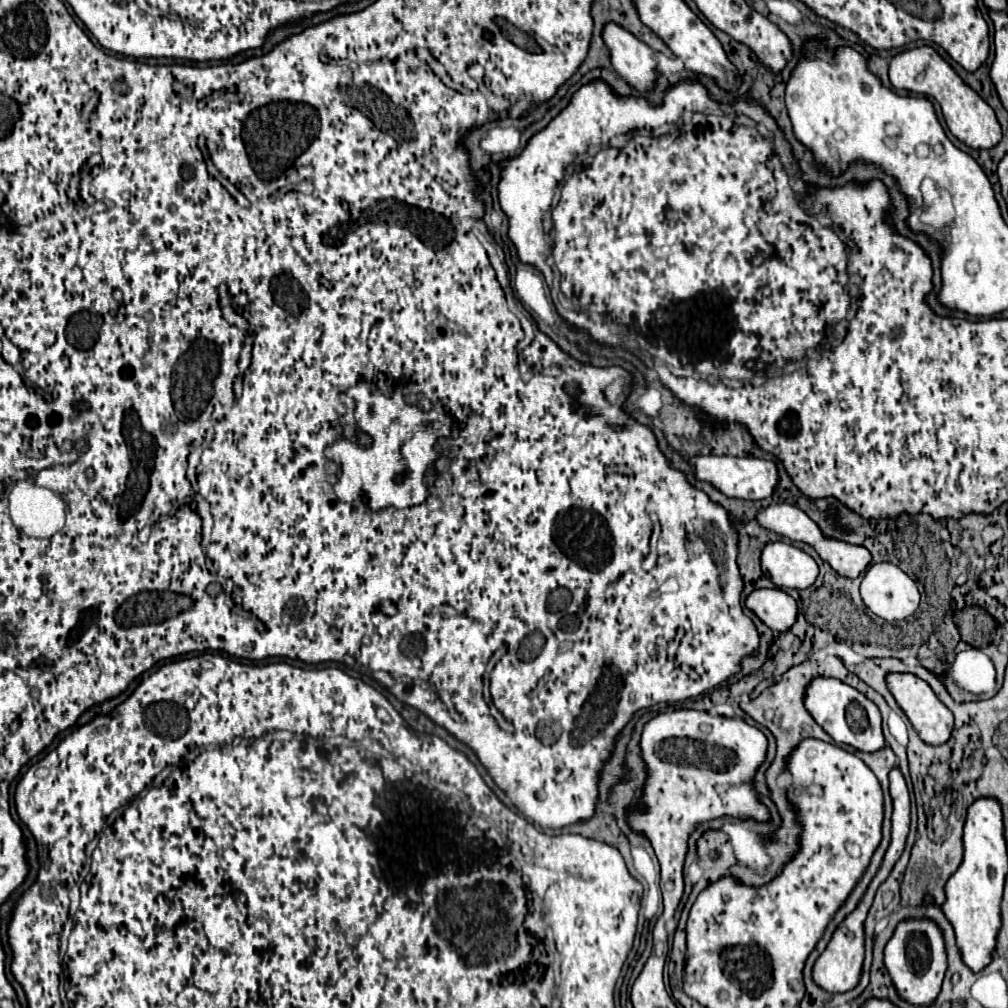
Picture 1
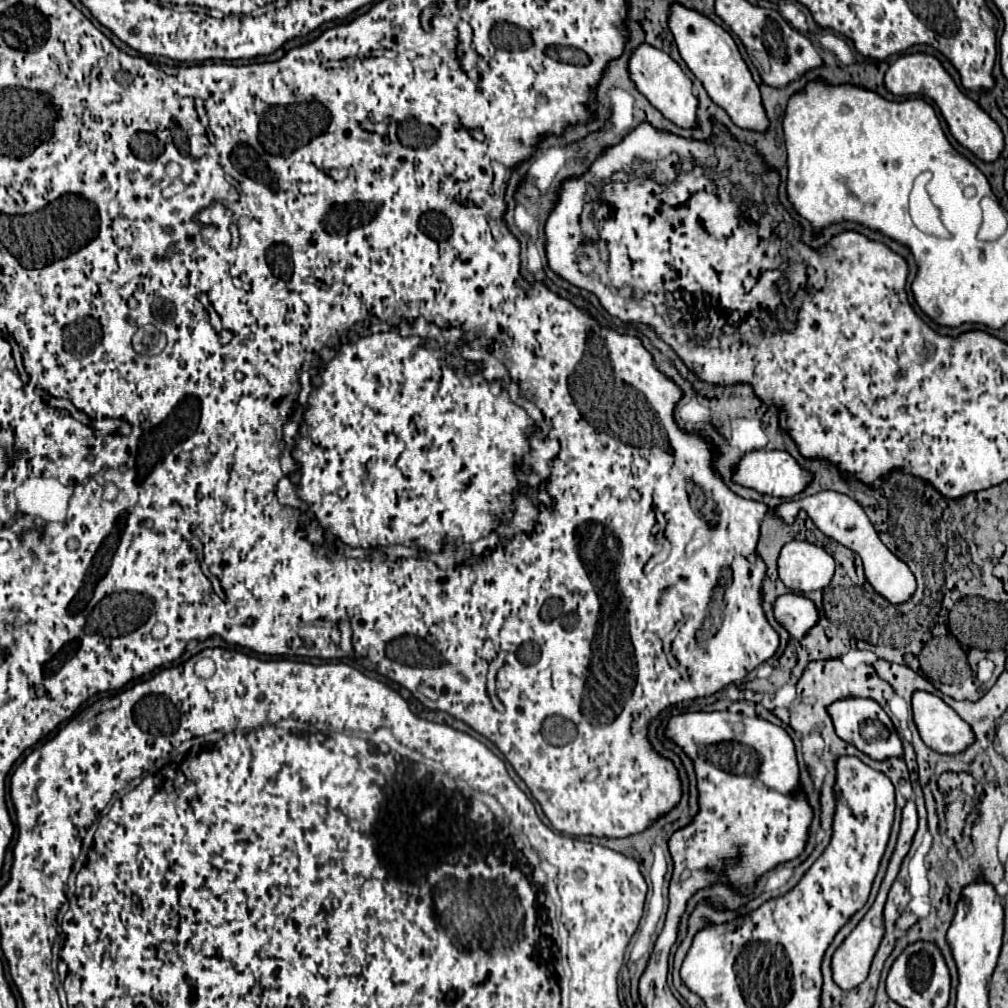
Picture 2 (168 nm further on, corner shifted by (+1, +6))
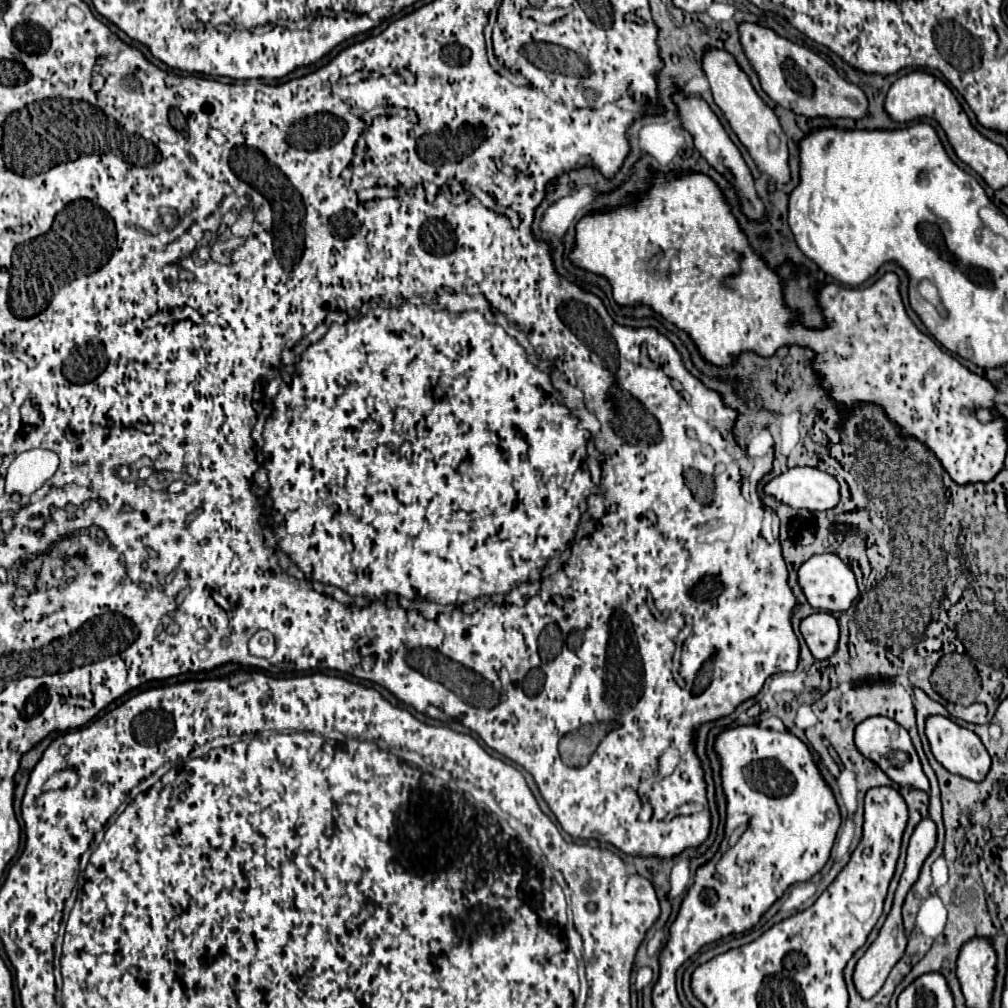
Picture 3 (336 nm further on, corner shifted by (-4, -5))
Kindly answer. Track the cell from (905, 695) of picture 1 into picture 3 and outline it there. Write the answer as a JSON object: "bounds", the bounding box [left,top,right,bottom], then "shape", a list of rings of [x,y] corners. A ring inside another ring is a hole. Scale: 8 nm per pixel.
{"bounds":[926,716,992,782],"shape":[[[930,716],[930,718],[926,720],[926,736],[928,736],[928,740],[930,740],[930,748],[932,748],[934,758],[936,758],[948,772],[958,774],[958,776],[964,776],[964,778],[974,780],[974,782],[980,782],[980,780],[986,778],[992,760],[990,760],[990,754],[986,752],[986,748],[984,748],[984,744],[982,744],[982,740],[980,740],[974,732],[958,726],[958,724],[952,722],[950,718]]]}

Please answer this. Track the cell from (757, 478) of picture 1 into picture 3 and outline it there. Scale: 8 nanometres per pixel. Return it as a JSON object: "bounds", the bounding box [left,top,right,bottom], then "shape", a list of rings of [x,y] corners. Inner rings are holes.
{"bounds":[766,468,840,510],"shape":[[[790,468],[772,482],[766,492],[776,500],[804,510],[830,510],[840,502],[840,484],[818,468]]]}

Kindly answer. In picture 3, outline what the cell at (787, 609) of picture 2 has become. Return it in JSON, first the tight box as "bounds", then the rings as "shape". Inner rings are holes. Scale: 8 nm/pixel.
{"bounds":[800,612,840,660],"shape":[[[818,612],[802,620],[800,632],[816,660],[826,660],[838,650],[840,628],[832,614]]]}

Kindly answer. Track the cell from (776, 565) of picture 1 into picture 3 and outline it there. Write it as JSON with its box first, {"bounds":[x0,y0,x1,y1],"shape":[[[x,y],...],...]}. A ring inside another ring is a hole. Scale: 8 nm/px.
{"bounds":[798,554,860,612],"shape":[[[836,554],[812,556],[808,562],[804,562],[800,566],[798,572],[800,572],[800,576],[798,576],[800,586],[802,586],[808,602],[814,608],[820,608],[820,610],[826,610],[826,612],[846,612],[854,604],[858,594],[860,594],[854,572]]]}

